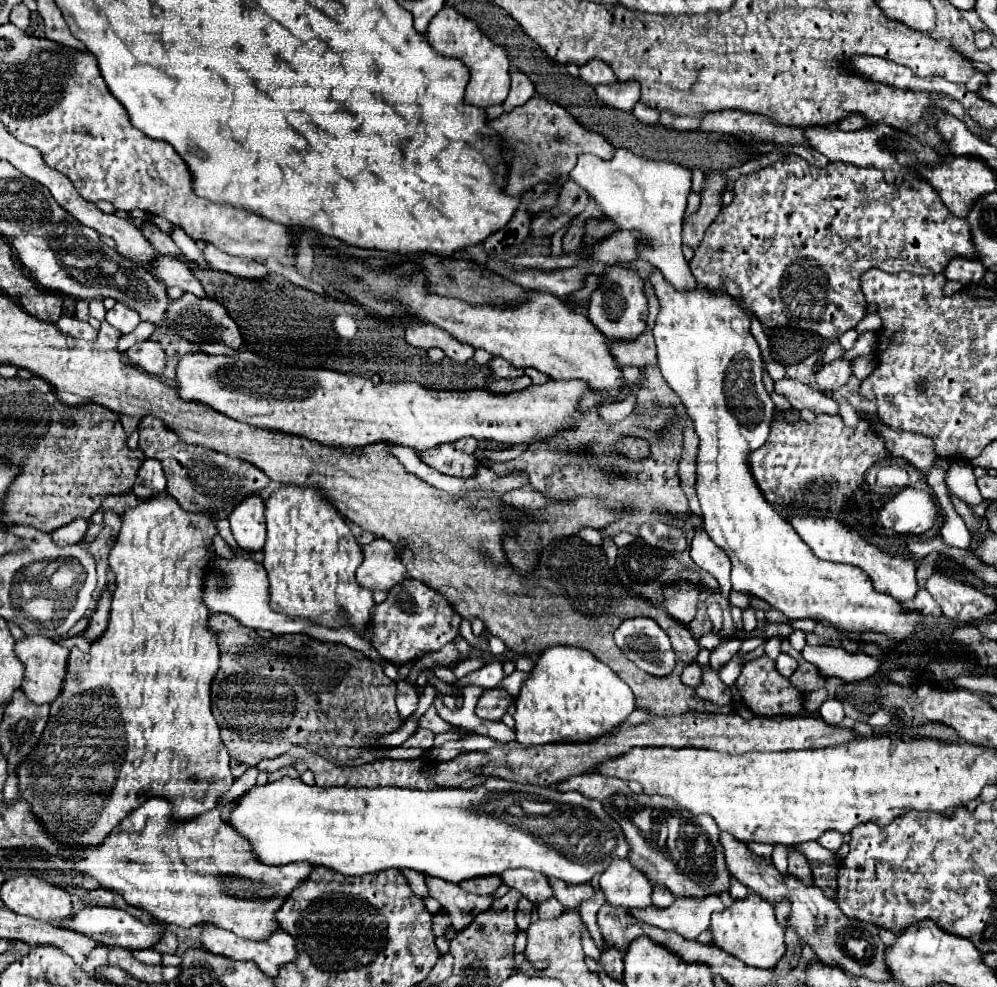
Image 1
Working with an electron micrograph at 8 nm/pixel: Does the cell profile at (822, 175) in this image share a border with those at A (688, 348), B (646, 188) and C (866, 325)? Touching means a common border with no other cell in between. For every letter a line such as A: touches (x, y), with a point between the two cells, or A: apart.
A: touches (711, 291)
B: touches (692, 274)
C: touches (859, 321)

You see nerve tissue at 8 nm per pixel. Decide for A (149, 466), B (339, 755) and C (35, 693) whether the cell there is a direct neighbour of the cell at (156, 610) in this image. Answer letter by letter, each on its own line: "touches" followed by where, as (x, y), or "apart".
A: touches (151, 495)
B: touches (211, 697)
C: touches (63, 679)

